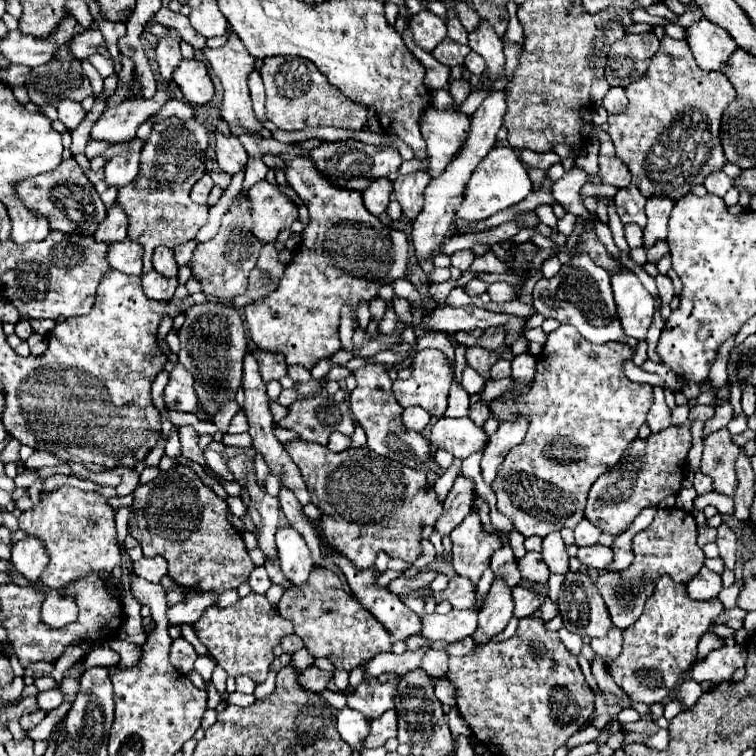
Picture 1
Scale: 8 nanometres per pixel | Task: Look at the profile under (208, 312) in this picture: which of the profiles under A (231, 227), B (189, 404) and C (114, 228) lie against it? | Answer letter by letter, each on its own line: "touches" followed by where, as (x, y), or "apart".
A: touches (219, 301)
B: touches (193, 378)
C: apart

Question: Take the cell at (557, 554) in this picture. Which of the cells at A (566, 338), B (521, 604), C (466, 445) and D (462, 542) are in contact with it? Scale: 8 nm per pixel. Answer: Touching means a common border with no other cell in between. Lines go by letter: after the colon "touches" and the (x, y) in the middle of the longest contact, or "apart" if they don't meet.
A: touches (550, 532)
B: apart
C: apart
D: apart

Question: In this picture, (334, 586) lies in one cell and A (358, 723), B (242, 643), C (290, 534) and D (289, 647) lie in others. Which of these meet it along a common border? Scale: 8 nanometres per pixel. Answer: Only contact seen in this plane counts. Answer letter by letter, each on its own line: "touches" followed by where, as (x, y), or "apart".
A: apart
B: touches (285, 618)
C: touches (306, 580)
D: touches (299, 638)

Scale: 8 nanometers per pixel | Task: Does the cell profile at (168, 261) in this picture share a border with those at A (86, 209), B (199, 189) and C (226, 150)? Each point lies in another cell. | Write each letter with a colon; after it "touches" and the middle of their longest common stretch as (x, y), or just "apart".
A: apart
B: apart
C: apart

